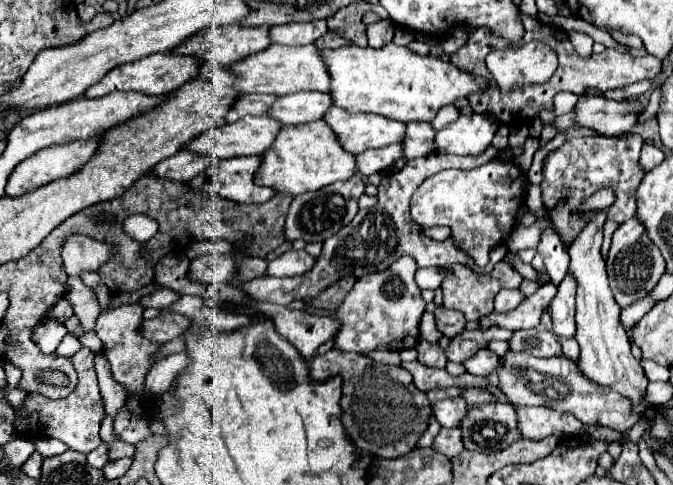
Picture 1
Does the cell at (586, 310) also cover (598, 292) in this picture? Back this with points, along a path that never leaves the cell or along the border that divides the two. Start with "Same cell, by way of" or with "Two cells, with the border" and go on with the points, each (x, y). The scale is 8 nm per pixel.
Same cell, by way of (592, 303)

